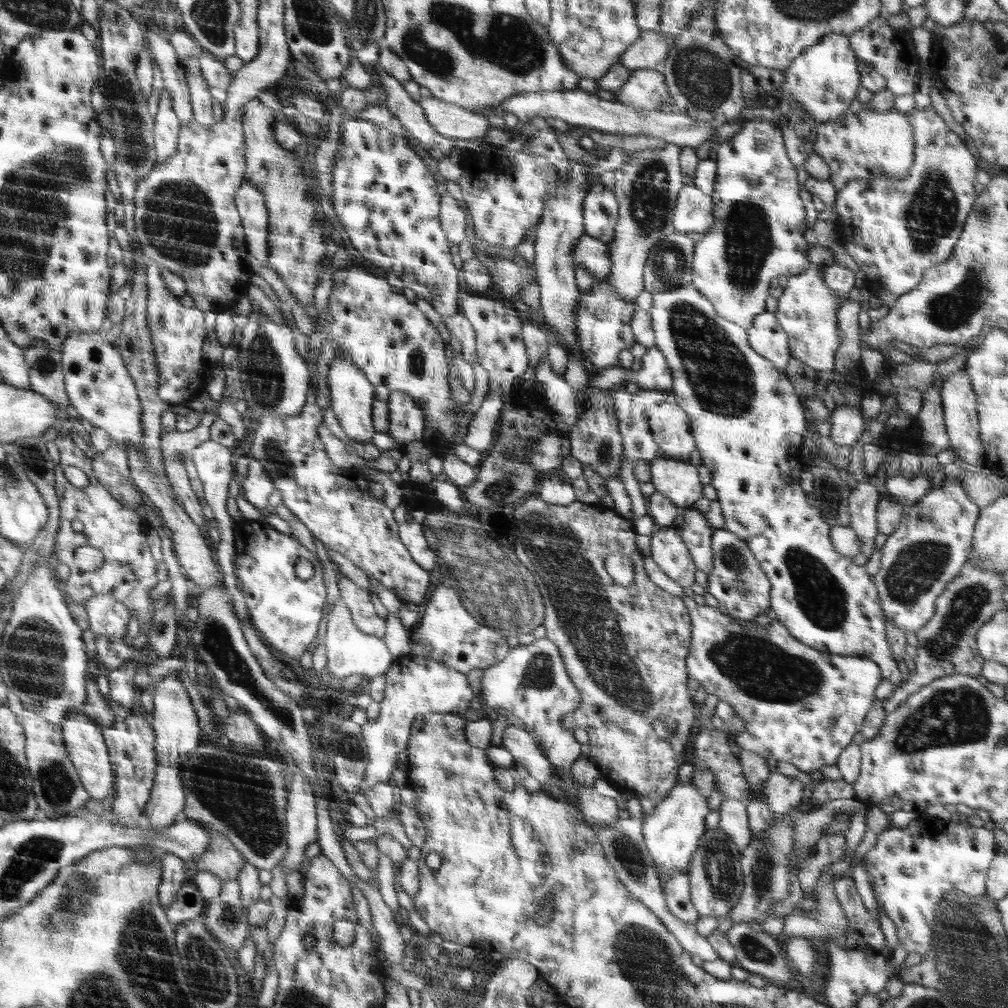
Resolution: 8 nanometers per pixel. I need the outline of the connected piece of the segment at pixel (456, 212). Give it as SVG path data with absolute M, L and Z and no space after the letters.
M441 193L440 198L440 221L448 242L460 244L466 239L466 217L456 198L450 193Z

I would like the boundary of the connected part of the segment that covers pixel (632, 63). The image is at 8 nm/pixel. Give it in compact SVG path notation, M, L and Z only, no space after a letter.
M647 30L641 32L637 38L620 55L619 63L626 68L635 69L654 69L659 60L666 58L667 52L672 46L667 38L657 30Z

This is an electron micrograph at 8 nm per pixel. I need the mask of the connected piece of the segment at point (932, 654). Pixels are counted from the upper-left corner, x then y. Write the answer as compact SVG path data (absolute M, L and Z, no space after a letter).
M972 559L961 568L960 574L947 584L944 592L938 596L935 604L933 617L924 625L924 629L916 632L918 640L916 647L916 670L910 672L906 683L902 683L887 700L876 700L866 714L862 723L862 736L870 741L873 736L880 732L880 727L885 724L885 718L896 708L901 707L908 696L916 694L925 684L944 676L966 674L971 678L981 675L985 660L978 653L977 636L980 628L1000 610L1007 608L1007 603L1002 599L1005 584L1002 573L985 571L975 565Z

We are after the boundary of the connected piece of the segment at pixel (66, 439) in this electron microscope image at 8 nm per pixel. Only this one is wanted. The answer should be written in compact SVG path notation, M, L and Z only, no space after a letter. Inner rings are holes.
M60 432L55 439L58 446L60 462L55 468L55 489L59 498L59 532L57 539L58 556L64 564L69 566L69 577L64 580L68 597L72 597L80 604L98 594L110 593L118 602L124 603L126 608L136 613L139 618L140 632L143 630L148 638L154 606L150 602L150 590L156 586L156 564L150 556L150 548L146 542L146 520L138 516L131 508L124 506L108 489L104 488L93 464L86 458L86 454L74 446L74 442L67 433ZM64 466L76 466L86 473L89 478L88 486L77 488L64 475ZM80 520L84 524L84 531L76 532L72 529L72 521ZM81 546L93 546L100 549L104 562L98 570L86 572L80 570L73 562L74 551Z

